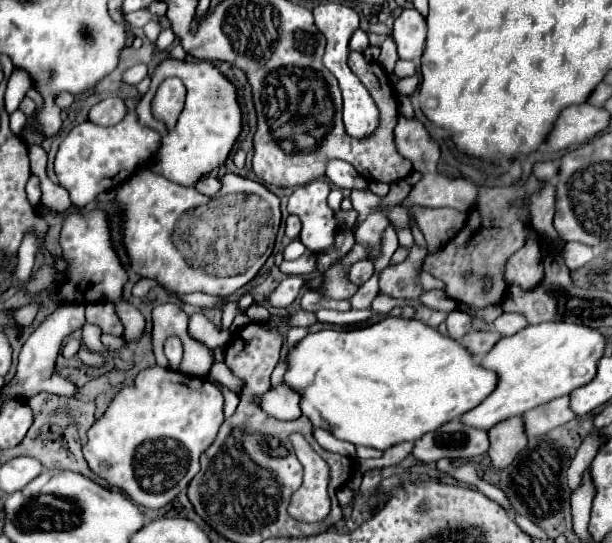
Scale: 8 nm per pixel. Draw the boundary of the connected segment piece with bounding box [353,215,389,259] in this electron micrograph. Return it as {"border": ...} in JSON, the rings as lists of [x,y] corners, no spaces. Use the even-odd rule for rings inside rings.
{"border":[[[369,215],[365,217],[359,225],[353,227],[353,235],[357,243],[367,243],[373,247],[371,251],[371,259],[379,253],[379,239],[383,229],[389,225],[389,219],[383,215]]]}

